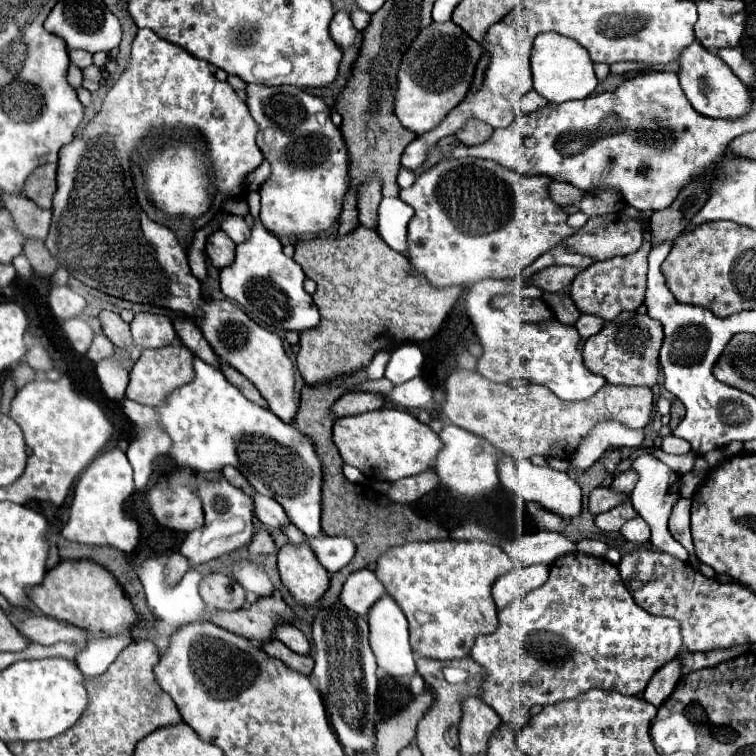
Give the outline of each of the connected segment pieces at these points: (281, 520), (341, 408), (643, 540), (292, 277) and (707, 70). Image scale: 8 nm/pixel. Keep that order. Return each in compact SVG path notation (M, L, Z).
M256 493L252 499L254 499L254 505L256 505L256 517L266 527L280 531L284 525L290 523L290 519L288 519L288 515L286 515L286 511L282 509L280 503L276 503L270 497L264 497L260 493Z
M350 391L346 395L342 395L336 403L334 403L334 415L336 417L348 417L348 415L358 415L358 413L366 413L366 411L374 411L384 407L384 397L376 395L376 393L366 393L366 391Z
M634 517L630 519L628 523L624 523L624 527L620 529L622 535L636 543L636 545L648 545L648 539L650 539L650 527L644 523L642 517Z
M258 191L248 193L249 213L253 216L254 227L250 239L236 245L236 257L232 265L220 269L220 287L222 293L240 303L254 319L260 323L282 329L282 331L304 331L308 327L316 327L320 323L318 309L312 297L304 291L302 283L306 279L302 267L282 253L282 245L276 235L272 235L259 219L260 195Z
M694 41L692 45L684 47L684 51L680 51L680 55L676 57L676 63L680 85L690 105L698 113L712 119L736 119L750 109L752 97L748 93L748 87L732 73L732 69L716 53L700 47L700 43Z

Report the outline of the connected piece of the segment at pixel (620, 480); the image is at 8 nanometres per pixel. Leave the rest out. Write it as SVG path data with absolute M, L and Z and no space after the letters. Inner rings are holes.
M628 469L628 471L620 473L620 475L616 475L612 487L614 487L616 491L620 491L620 493L630 493L630 491L634 489L636 481L638 481L638 473L636 473L634 469Z

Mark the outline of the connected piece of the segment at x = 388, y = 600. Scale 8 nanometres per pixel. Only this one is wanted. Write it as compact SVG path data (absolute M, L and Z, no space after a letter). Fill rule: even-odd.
M384 593L384 599L380 599L380 603L372 607L372 611L368 611L368 625L370 625L370 645L376 655L378 667L382 667L390 677L414 675L416 665L408 643L408 621L398 603L388 593Z

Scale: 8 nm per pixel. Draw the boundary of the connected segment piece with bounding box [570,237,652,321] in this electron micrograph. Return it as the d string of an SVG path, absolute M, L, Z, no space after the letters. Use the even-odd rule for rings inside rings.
M644 237L644 243L636 253L630 253L626 257L612 257L606 261L594 261L588 269L580 271L570 289L570 297L578 311L592 313L604 321L612 321L622 311L636 311L642 305L646 293L646 257L650 253L650 247L650 239Z

